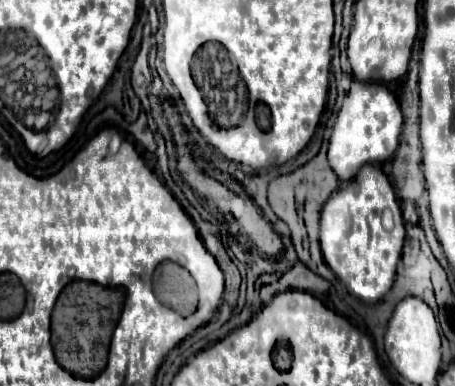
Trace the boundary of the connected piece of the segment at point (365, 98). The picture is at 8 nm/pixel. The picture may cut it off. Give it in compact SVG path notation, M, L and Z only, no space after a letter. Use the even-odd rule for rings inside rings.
M353 82L351 92L345 96L333 126L327 160L339 180L351 180L363 164L381 164L393 156L399 146L401 134L401 108L395 96L379 82Z

